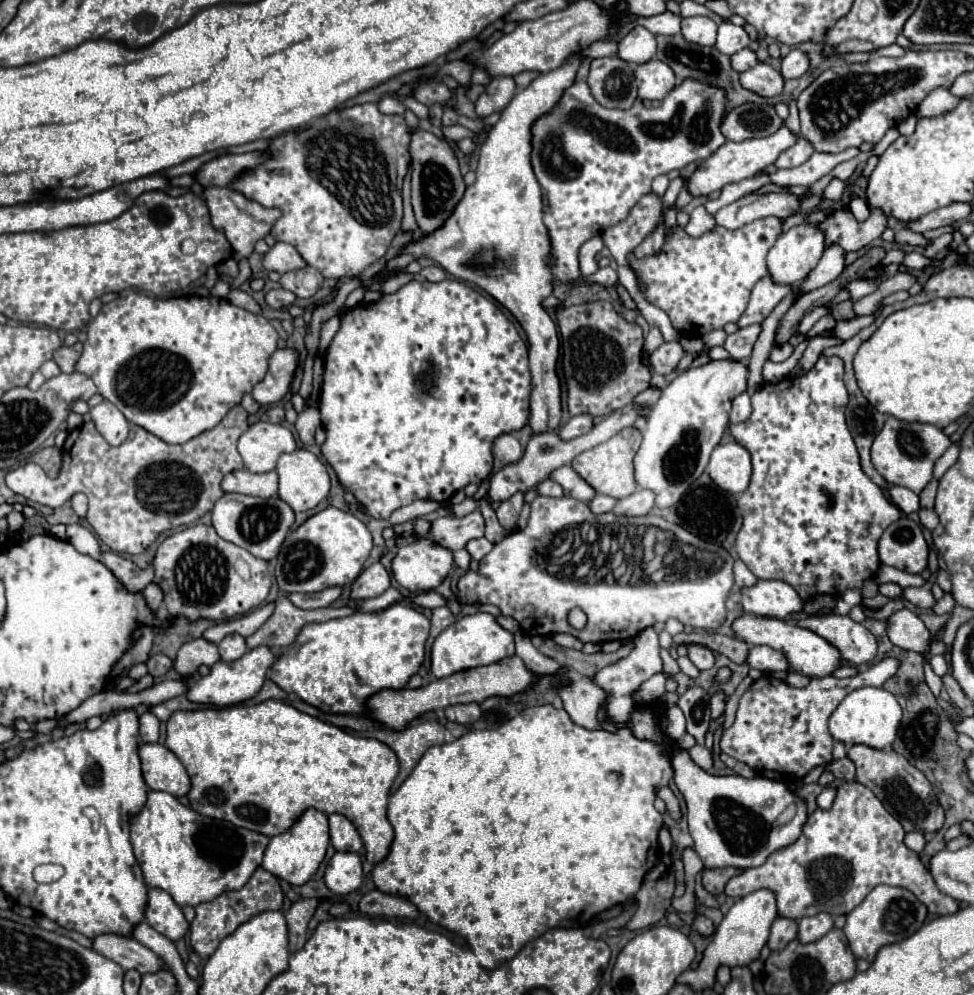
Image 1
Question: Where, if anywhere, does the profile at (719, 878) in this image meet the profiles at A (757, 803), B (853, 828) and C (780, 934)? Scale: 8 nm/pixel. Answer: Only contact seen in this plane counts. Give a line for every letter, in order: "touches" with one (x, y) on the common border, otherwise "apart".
A: touches (725, 866)
B: touches (731, 878)
C: apart

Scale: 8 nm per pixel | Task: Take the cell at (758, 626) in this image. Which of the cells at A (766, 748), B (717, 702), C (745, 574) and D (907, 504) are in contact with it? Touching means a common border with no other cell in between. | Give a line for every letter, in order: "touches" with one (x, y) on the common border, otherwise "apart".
A: touches (820, 676)
B: apart
C: apart
D: apart

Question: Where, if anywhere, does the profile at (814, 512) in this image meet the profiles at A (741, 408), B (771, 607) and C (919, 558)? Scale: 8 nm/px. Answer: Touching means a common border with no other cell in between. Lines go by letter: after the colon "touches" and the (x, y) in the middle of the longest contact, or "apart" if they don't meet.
A: touches (749, 415)
B: touches (787, 584)
C: touches (881, 537)

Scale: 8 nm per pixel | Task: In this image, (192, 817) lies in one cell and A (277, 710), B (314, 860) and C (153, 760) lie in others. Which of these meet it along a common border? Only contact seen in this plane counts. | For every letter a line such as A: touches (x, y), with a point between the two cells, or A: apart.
A: touches (229, 822)
B: touches (265, 851)
C: touches (164, 791)

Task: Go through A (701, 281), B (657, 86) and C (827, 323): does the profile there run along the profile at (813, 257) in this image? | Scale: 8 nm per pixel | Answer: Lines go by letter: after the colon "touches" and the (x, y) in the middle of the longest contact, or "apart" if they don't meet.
A: touches (767, 253)
B: apart
C: apart

